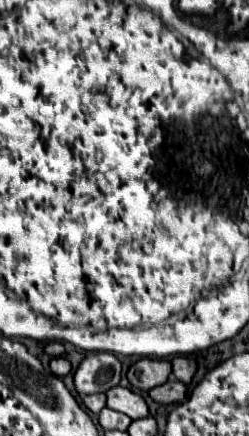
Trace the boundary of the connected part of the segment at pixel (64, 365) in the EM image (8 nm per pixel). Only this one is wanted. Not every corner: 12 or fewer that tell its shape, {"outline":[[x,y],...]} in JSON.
{"outline":[[64,357],[50,361],[50,371],[56,377],[70,373],[70,363]]}

